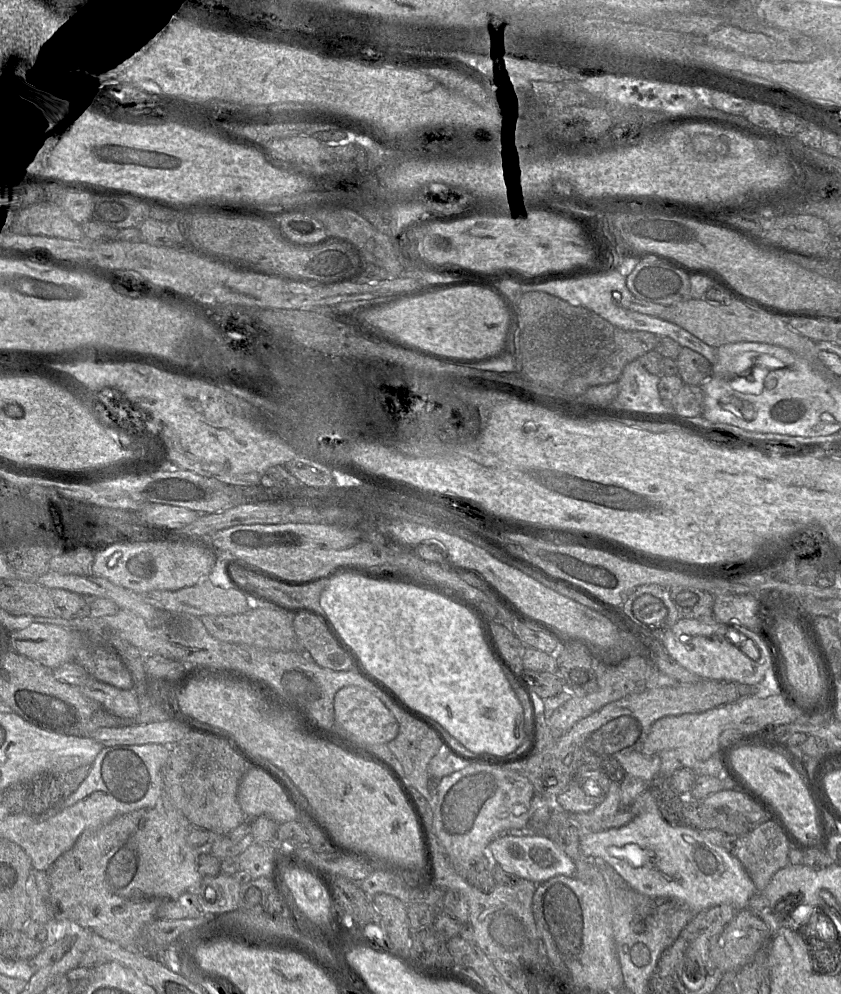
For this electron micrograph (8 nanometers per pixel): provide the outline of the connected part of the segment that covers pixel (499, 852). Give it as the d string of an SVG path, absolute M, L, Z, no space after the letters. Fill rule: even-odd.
M504 833L488 846L490 860L518 878L541 884L556 876L573 877L576 865L552 840L542 833Z

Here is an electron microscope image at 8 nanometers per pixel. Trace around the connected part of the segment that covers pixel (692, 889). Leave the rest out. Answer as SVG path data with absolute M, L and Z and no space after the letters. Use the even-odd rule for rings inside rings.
M648 790L624 808L630 808L633 814L628 824L582 834L580 850L585 857L609 864L636 892L649 898L675 898L694 913L720 904L730 904L736 910L747 908L757 890L742 863L729 850L711 843L698 829L666 822Z

